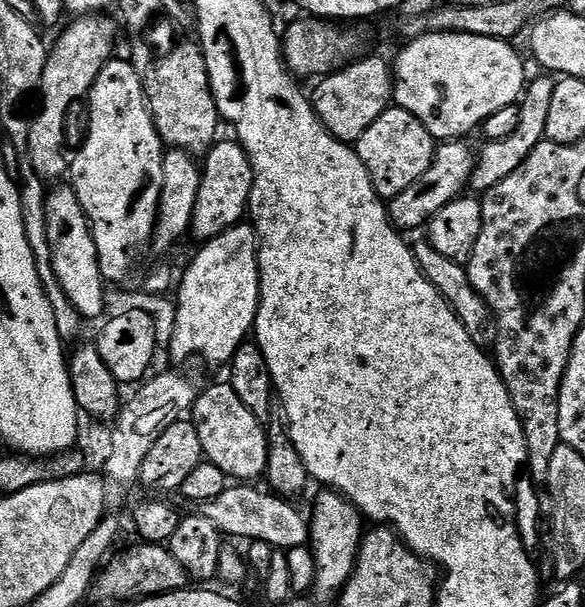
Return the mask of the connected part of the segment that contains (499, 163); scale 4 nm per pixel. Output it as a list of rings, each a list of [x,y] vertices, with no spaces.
[[[538,74],[538,76],[527,83],[522,99],[518,104],[518,113],[520,114],[520,122],[516,126],[516,130],[512,130],[512,134],[508,134],[508,138],[500,138],[499,140],[486,140],[483,143],[481,152],[477,153],[477,164],[474,172],[469,178],[469,187],[475,188],[475,193],[484,194],[490,188],[495,188],[500,182],[504,182],[504,178],[508,178],[508,174],[512,174],[512,170],[516,170],[516,166],[520,166],[520,162],[524,162],[524,158],[528,158],[528,154],[532,154],[532,150],[536,150],[536,146],[546,139],[546,127],[548,126],[548,109],[549,103],[552,102],[552,90],[554,89],[555,77],[550,74]]]

